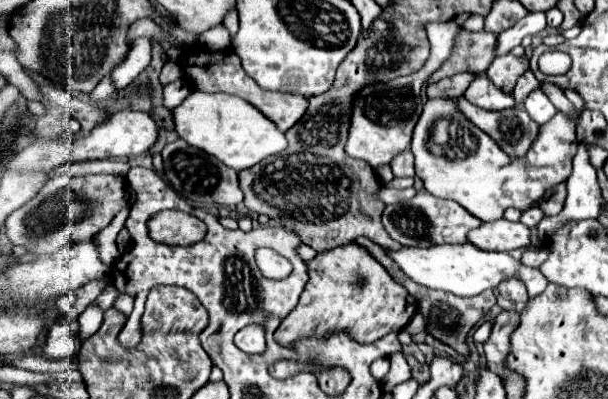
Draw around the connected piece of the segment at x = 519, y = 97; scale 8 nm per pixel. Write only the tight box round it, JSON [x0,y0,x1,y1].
[513,71,539,103]

